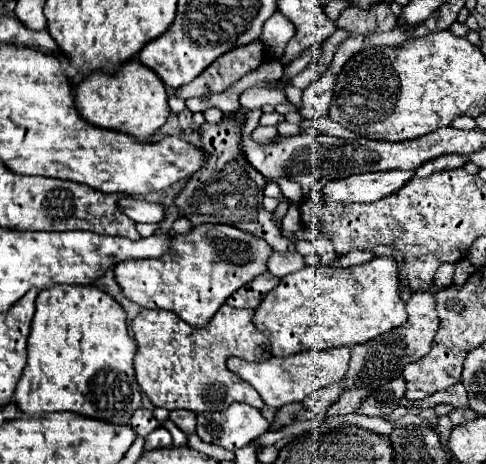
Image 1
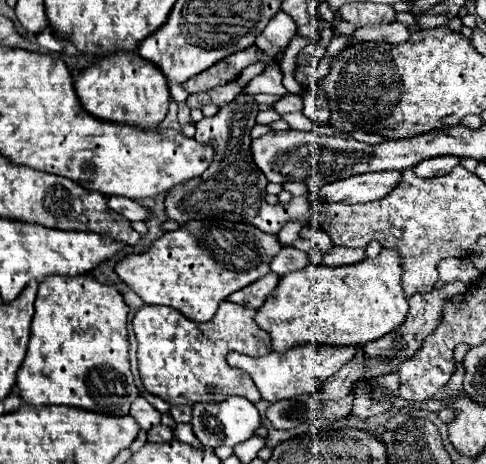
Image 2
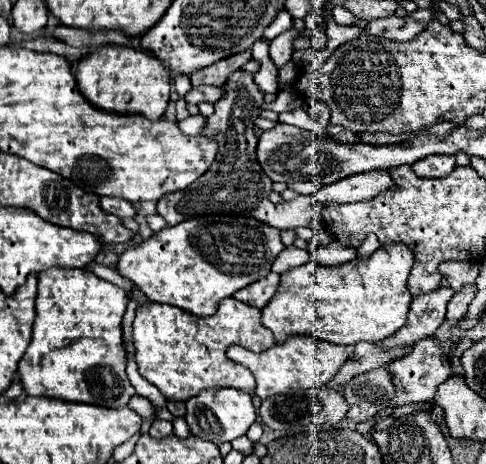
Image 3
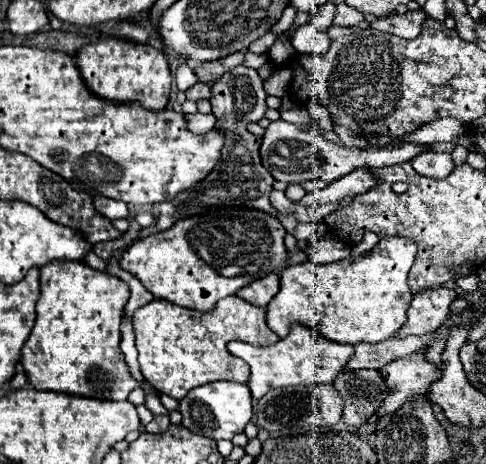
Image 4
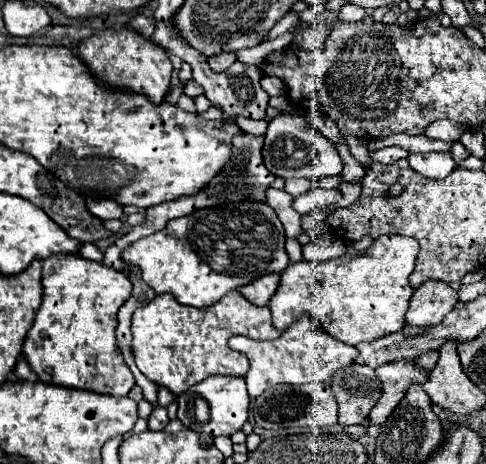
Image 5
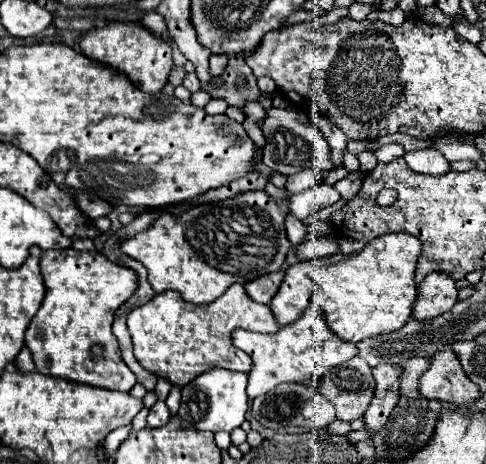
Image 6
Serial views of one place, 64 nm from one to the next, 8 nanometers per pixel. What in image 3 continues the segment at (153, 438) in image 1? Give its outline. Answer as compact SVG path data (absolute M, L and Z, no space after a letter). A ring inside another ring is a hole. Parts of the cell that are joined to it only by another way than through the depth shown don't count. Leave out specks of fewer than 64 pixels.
M156 418L156 420L152 422L152 426L150 426L150 436L152 436L152 438L164 438L164 436L168 436L170 432L172 432L172 422L168 422L168 420Z

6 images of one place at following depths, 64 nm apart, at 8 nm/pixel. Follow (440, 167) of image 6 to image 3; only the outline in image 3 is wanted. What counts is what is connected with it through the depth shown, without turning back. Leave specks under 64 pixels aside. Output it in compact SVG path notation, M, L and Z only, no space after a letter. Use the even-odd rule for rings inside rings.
M432 154L432 156L426 156L424 160L418 160L416 164L412 164L412 170L422 178L444 178L454 170L454 166L456 166L454 156Z

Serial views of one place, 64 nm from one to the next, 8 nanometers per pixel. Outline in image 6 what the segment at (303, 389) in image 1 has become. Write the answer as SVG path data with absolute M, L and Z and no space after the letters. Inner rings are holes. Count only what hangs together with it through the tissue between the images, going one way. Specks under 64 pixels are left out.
M310 306L296 322L282 326L274 334L260 334L236 328L232 332L232 340L236 346L250 354L252 370L248 372L248 398L254 400L276 388L282 382L308 382L318 380L330 368L344 364L352 356L356 356L356 344L340 340L326 324L324 312L318 306Z

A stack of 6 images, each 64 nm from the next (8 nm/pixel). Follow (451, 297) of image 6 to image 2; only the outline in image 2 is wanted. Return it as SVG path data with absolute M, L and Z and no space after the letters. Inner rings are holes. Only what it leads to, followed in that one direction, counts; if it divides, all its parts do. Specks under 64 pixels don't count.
M450 282L450 284L444 284L440 288L434 288L432 292L426 292L426 294L420 294L420 296L412 296L408 302L410 302L410 312L406 316L406 322L396 328L392 334L380 338L380 340L374 340L374 342L368 342L364 344L364 350L368 352L368 356L372 356L372 368L368 368L368 372L362 376L362 378L376 378L376 376L382 376L382 374L388 374L388 372L396 372L400 360L406 360L408 356L414 356L418 350L420 350L420 344L424 342L424 338L428 334L432 334L436 330L436 326L442 322L442 310L444 310L444 302L466 290L466 284L462 282Z

